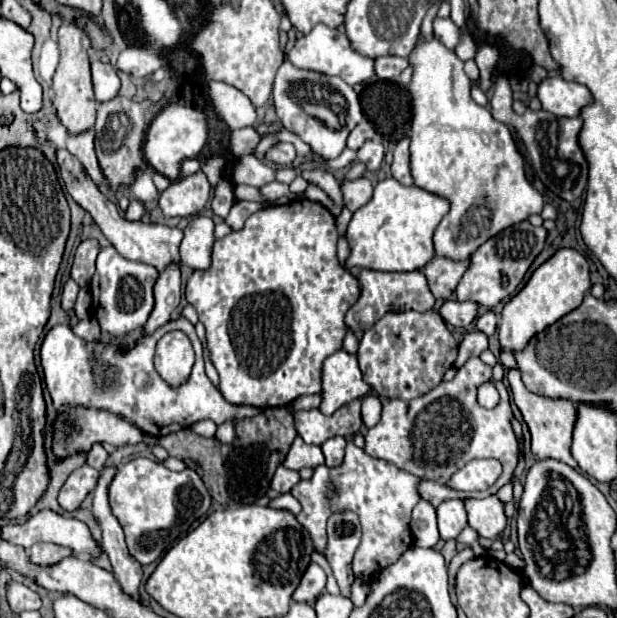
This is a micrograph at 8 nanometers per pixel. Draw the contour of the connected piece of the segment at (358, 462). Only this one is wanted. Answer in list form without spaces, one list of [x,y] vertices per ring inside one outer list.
[[[349,443],[345,459],[339,467],[327,467],[327,465],[315,467],[313,477],[309,481],[299,481],[291,489],[291,495],[301,503],[303,509],[297,515],[297,519],[311,535],[311,541],[315,543],[315,549],[321,555],[327,547],[327,533],[325,533],[327,519],[335,511],[353,511],[359,515],[363,537],[353,557],[353,575],[369,581],[377,577],[381,569],[395,563],[399,555],[403,555],[403,551],[409,545],[413,545],[409,521],[411,521],[411,511],[419,501],[417,483],[419,479],[415,475],[401,471],[387,461],[373,459],[363,449]]]

